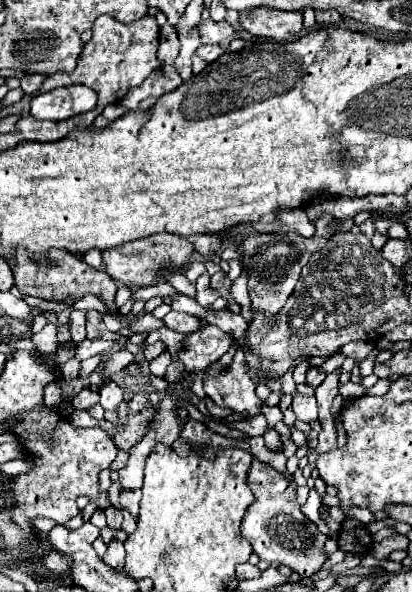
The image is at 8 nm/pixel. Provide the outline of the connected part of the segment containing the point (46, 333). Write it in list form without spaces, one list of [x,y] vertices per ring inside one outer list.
[[[45,314],[45,316],[49,318],[49,324],[41,332],[31,334],[29,338],[31,338],[35,350],[39,350],[45,356],[53,356],[55,350],[57,350],[57,344],[59,344],[57,336],[55,336],[55,332],[57,332],[57,318],[53,314]]]

